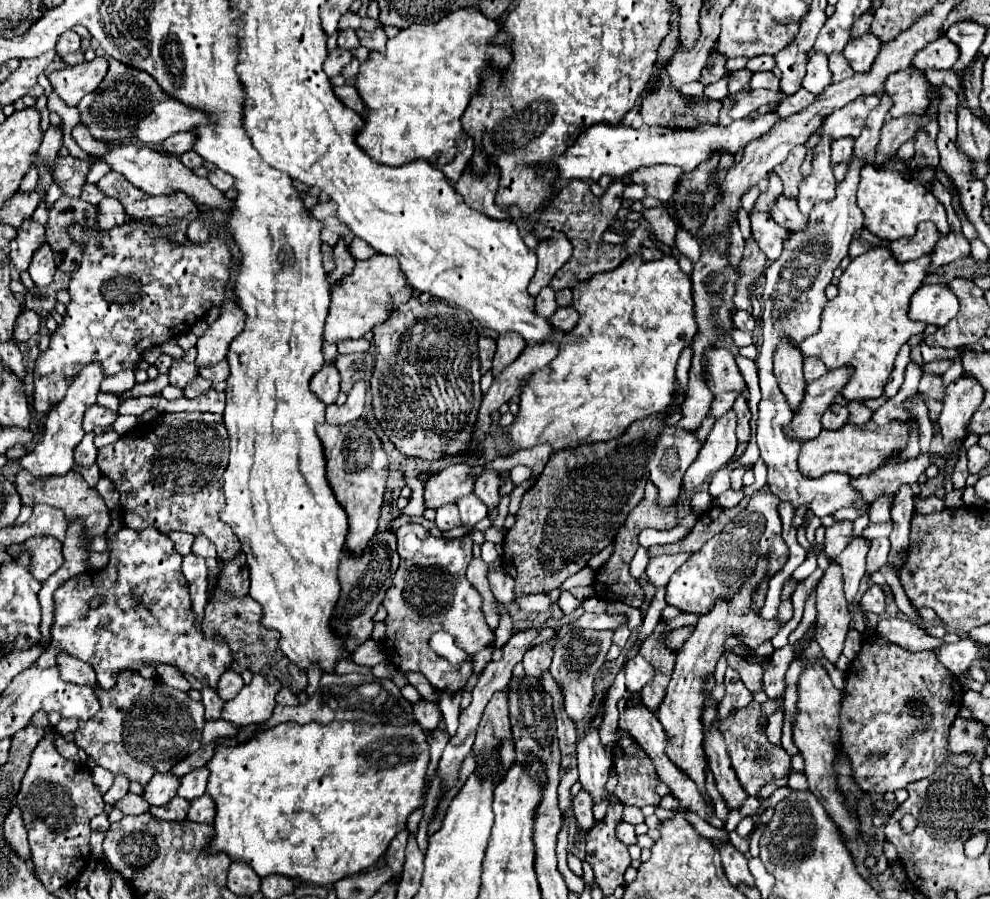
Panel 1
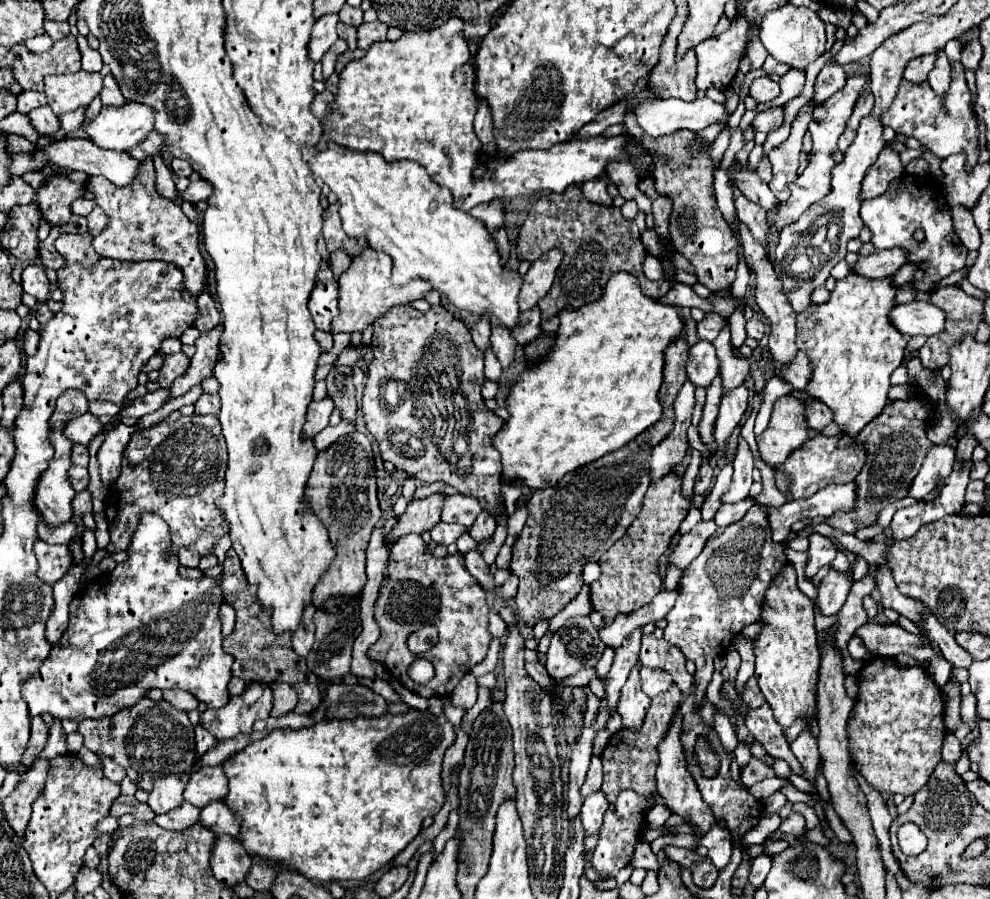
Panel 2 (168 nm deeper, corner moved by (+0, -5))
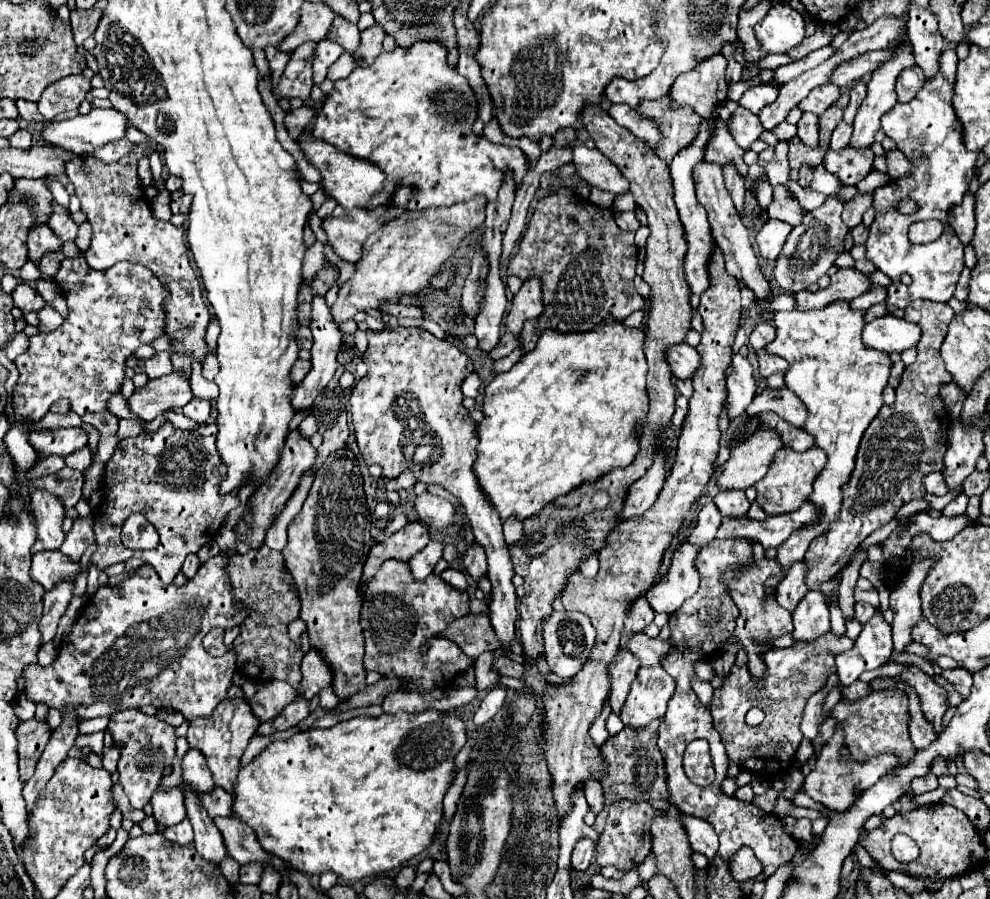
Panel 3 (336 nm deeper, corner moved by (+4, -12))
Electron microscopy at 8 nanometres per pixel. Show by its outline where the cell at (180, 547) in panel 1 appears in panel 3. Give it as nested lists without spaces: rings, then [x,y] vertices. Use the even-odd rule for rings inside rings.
[[[189,554],[189,558],[185,558],[185,564],[183,564],[183,570],[181,570],[181,572],[183,572],[187,578],[193,578],[193,576],[197,574],[199,566],[201,566],[201,562],[199,562],[197,554]]]

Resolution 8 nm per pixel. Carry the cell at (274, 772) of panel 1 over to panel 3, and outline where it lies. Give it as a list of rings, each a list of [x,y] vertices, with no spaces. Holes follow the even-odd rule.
[[[437,710],[427,712],[397,712],[397,714],[383,714],[379,718],[369,716],[357,716],[345,722],[335,724],[333,728],[313,728],[307,732],[297,732],[287,740],[273,740],[265,746],[265,750],[255,756],[249,764],[239,768],[239,776],[233,788],[233,816],[241,818],[247,826],[251,826],[257,834],[257,840],[261,842],[265,852],[271,852],[279,858],[283,858],[291,868],[303,872],[303,874],[323,874],[323,872],[335,872],[345,882],[357,882],[363,878],[369,878],[373,874],[389,872],[409,858],[421,854],[433,840],[439,820],[443,816],[443,796],[453,780],[453,758],[457,752],[465,746],[465,724],[459,718],[453,718],[449,714],[439,714]]]

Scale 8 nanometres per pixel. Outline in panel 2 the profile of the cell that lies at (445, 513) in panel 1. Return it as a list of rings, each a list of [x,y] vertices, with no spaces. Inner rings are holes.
[[[437,523],[431,529],[431,539],[437,545],[451,545],[459,539],[459,535],[465,531],[465,527],[461,525],[447,525],[447,523]]]

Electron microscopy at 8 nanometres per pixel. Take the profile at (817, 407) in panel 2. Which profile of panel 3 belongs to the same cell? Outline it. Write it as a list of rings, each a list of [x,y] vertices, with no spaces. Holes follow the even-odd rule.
[[[765,388],[761,394],[753,398],[753,402],[747,408],[747,414],[753,416],[753,414],[767,412],[767,410],[775,412],[777,416],[781,416],[783,420],[787,420],[789,424],[797,428],[801,428],[805,424],[805,416],[809,416],[803,402],[787,388],[781,388],[781,390]]]

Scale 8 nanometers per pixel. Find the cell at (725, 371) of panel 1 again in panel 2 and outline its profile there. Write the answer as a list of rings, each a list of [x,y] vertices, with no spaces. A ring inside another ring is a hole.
[[[697,341],[689,349],[689,359],[685,363],[687,379],[697,387],[709,387],[709,383],[719,373],[719,359],[709,341]]]

